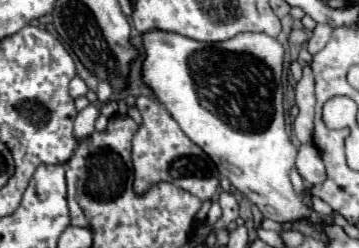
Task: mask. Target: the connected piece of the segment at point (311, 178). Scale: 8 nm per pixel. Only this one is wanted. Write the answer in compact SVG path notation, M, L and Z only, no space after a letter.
M301 146L299 154L297 154L297 172L303 176L303 180L309 186L325 182L325 178L327 178L325 164L323 164L317 148L313 148L313 146Z

